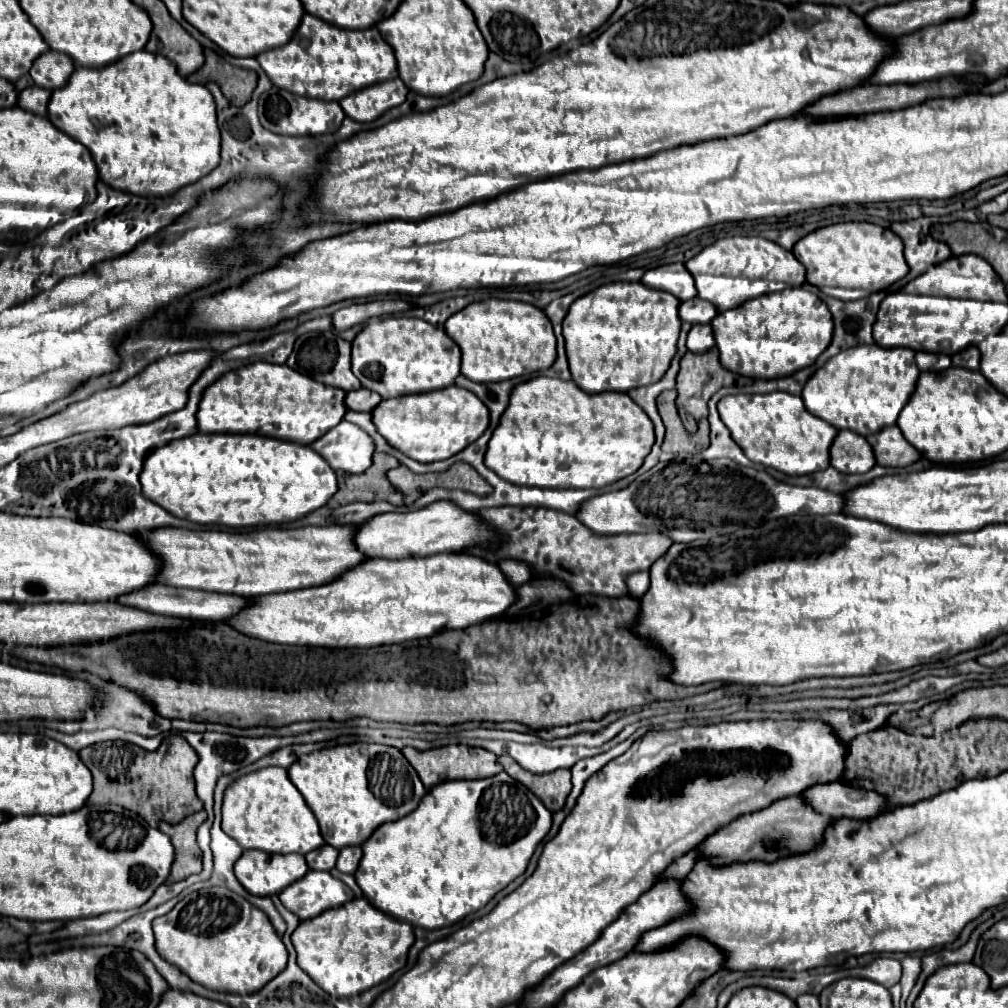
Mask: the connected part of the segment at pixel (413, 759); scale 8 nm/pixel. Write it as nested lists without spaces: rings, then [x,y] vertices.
[[[449,745],[449,747],[437,747],[429,751],[417,751],[413,747],[403,749],[405,759],[415,767],[419,777],[423,779],[423,785],[431,789],[433,785],[441,781],[451,781],[451,779],[485,779],[491,775],[497,775],[503,771],[503,767],[497,761],[497,755],[479,749],[479,747],[467,747],[467,745]]]

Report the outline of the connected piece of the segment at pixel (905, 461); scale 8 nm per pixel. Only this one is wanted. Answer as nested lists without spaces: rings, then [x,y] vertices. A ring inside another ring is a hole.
[[[897,425],[885,427],[875,435],[867,435],[873,445],[876,463],[885,467],[906,467],[920,458],[920,453],[909,445]]]

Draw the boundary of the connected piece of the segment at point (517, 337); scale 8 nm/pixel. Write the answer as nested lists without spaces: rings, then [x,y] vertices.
[[[487,299],[471,303],[447,319],[445,331],[461,349],[461,375],[479,383],[529,375],[547,369],[557,357],[557,343],[547,315],[521,301]]]

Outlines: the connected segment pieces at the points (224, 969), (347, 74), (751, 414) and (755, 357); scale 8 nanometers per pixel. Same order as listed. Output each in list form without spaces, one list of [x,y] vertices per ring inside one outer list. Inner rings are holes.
[[[207,887],[189,893],[167,915],[157,917],[153,921],[153,931],[155,931],[157,951],[159,955],[163,955],[163,959],[175,963],[193,981],[207,985],[215,991],[227,991],[227,993],[257,991],[259,987],[269,983],[275,975],[279,975],[287,965],[287,949],[281,937],[277,935],[275,927],[271,925],[269,917],[261,909],[253,907],[247,899],[225,887]]]
[[[309,13],[303,15],[295,37],[287,45],[261,53],[257,61],[275,87],[323,101],[339,101],[357,89],[397,77],[395,53],[377,27],[367,31],[339,29]],[[301,39],[307,39],[309,45],[301,47]]]
[[[785,391],[765,395],[727,395],[717,403],[721,421],[729,427],[733,441],[759,465],[787,475],[807,475],[829,467],[829,445],[837,431],[823,419],[807,415],[803,399]]]
[[[801,287],[763,295],[737,309],[723,311],[711,321],[711,327],[723,367],[757,379],[787,377],[811,365],[833,337],[833,319],[827,305]]]

